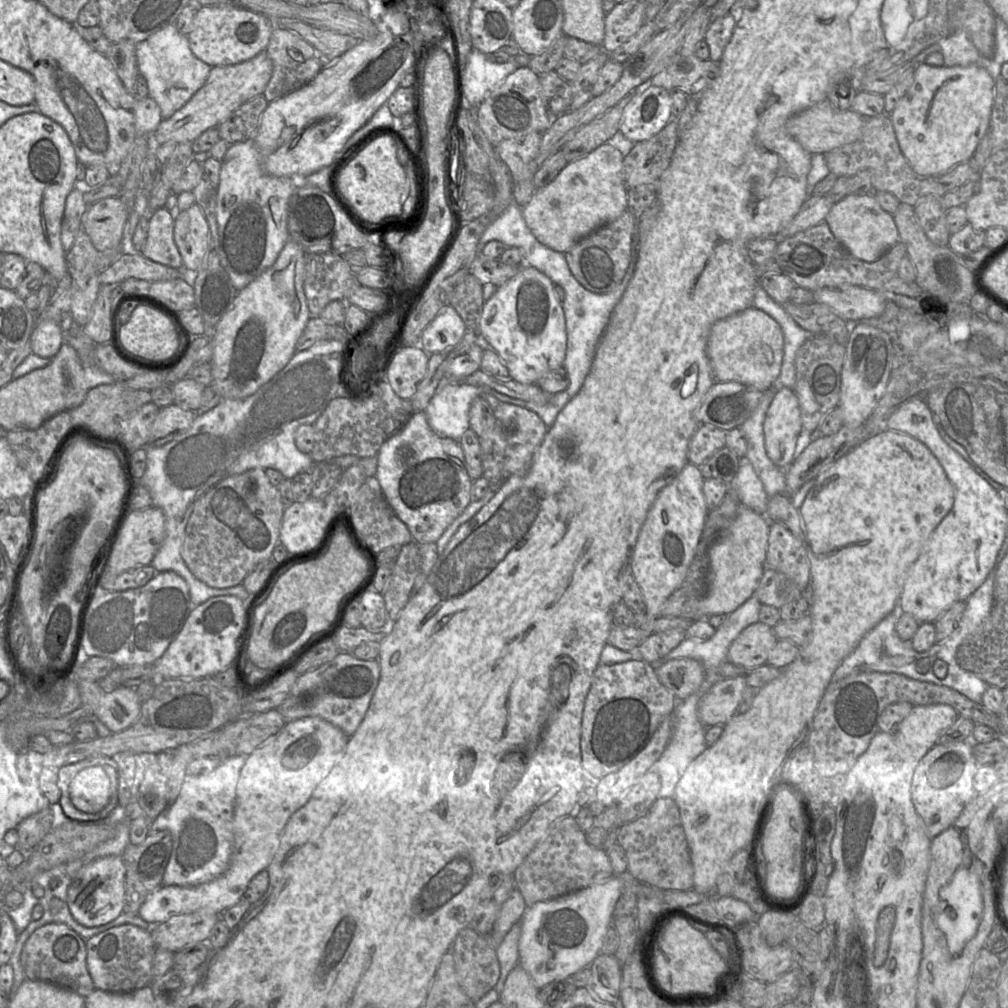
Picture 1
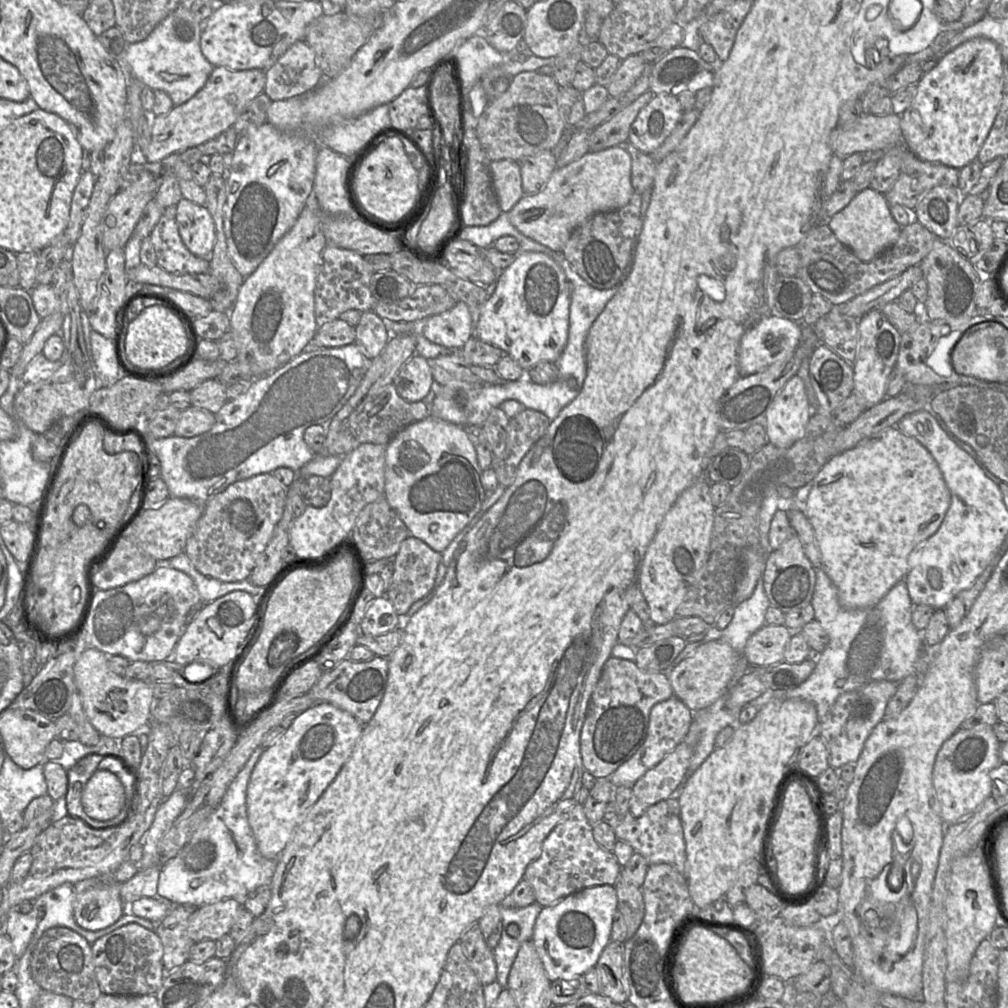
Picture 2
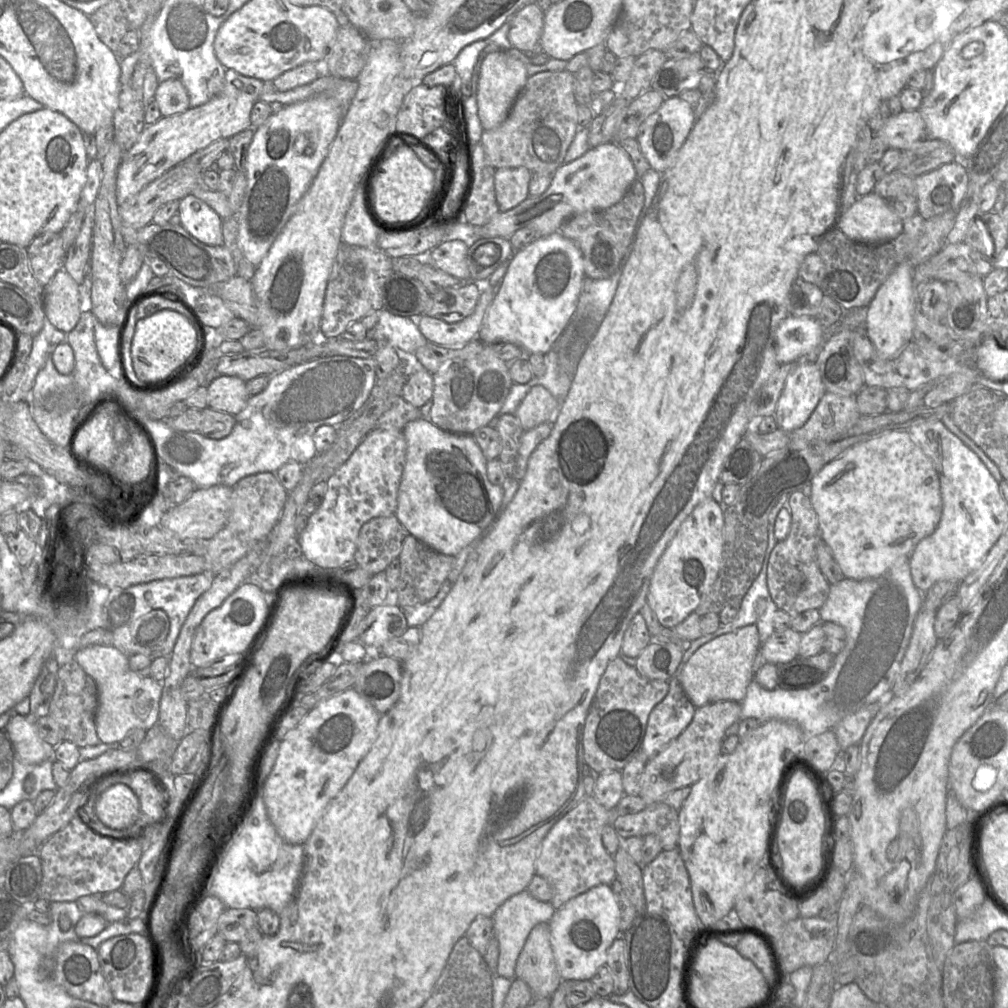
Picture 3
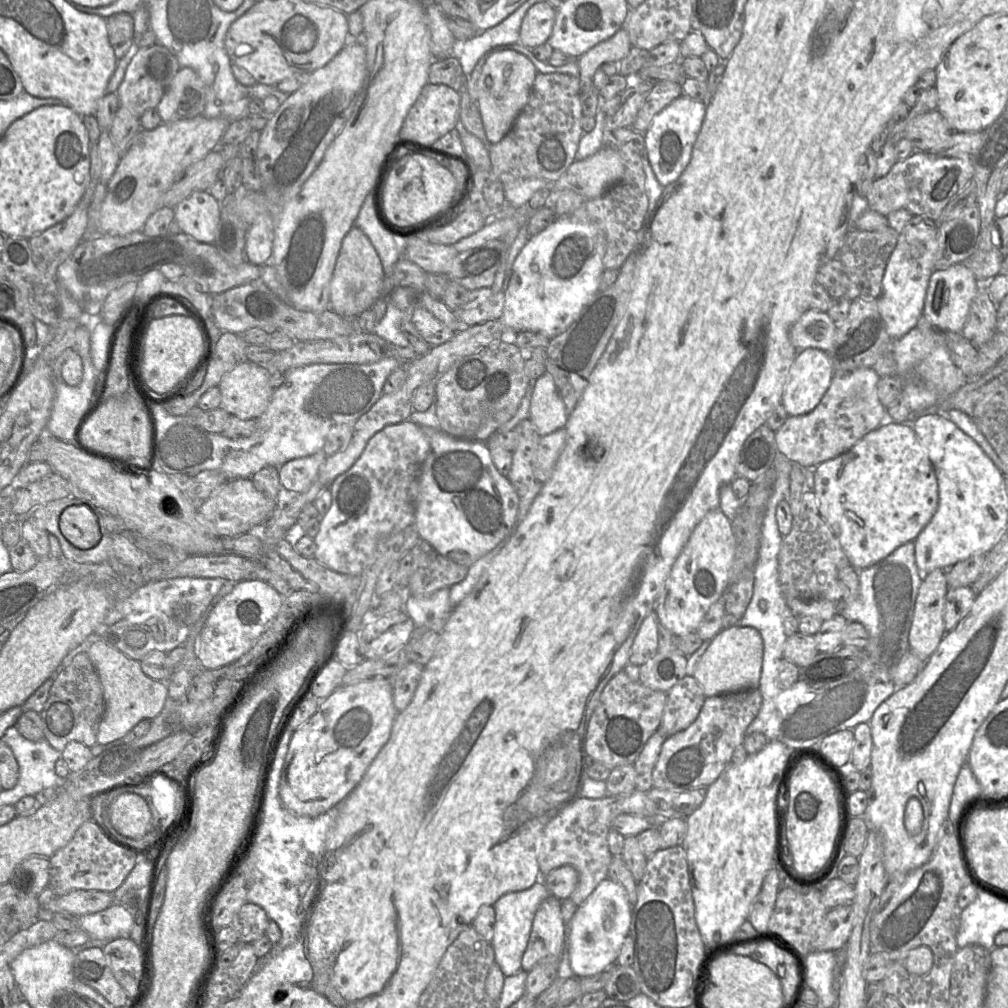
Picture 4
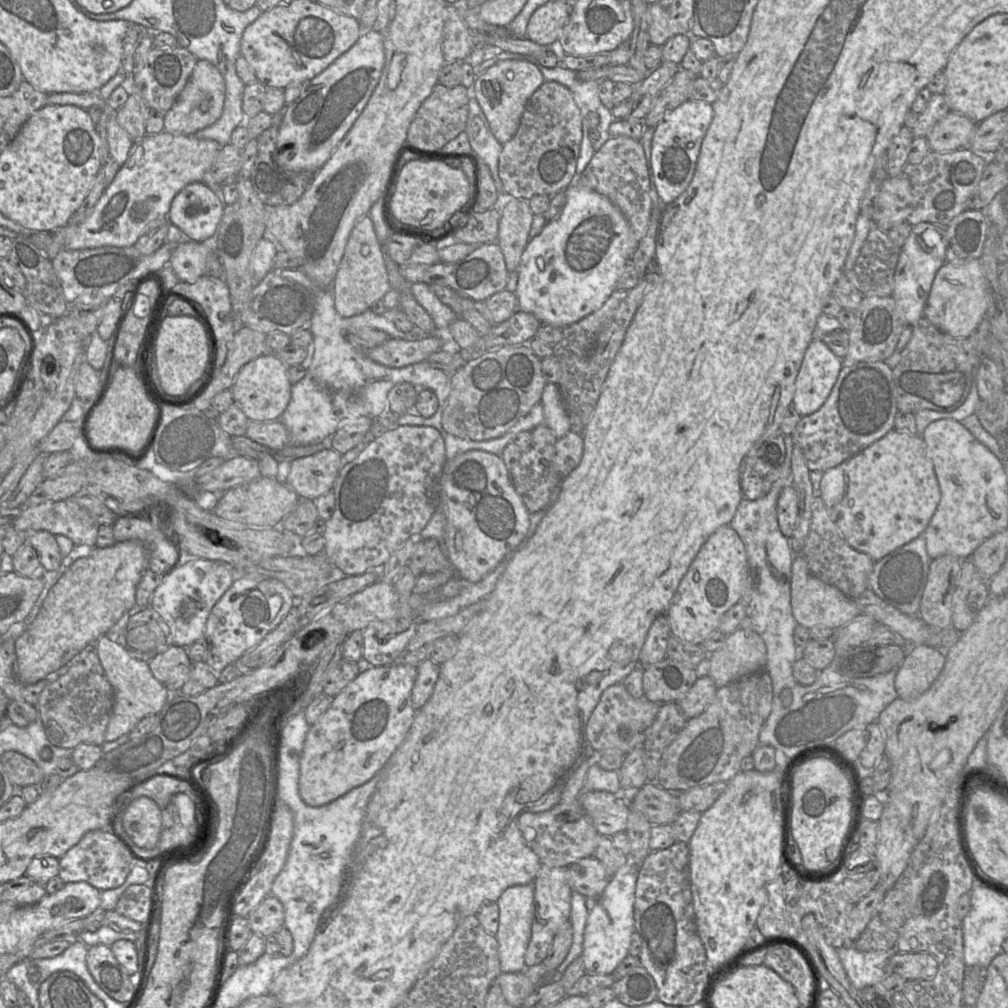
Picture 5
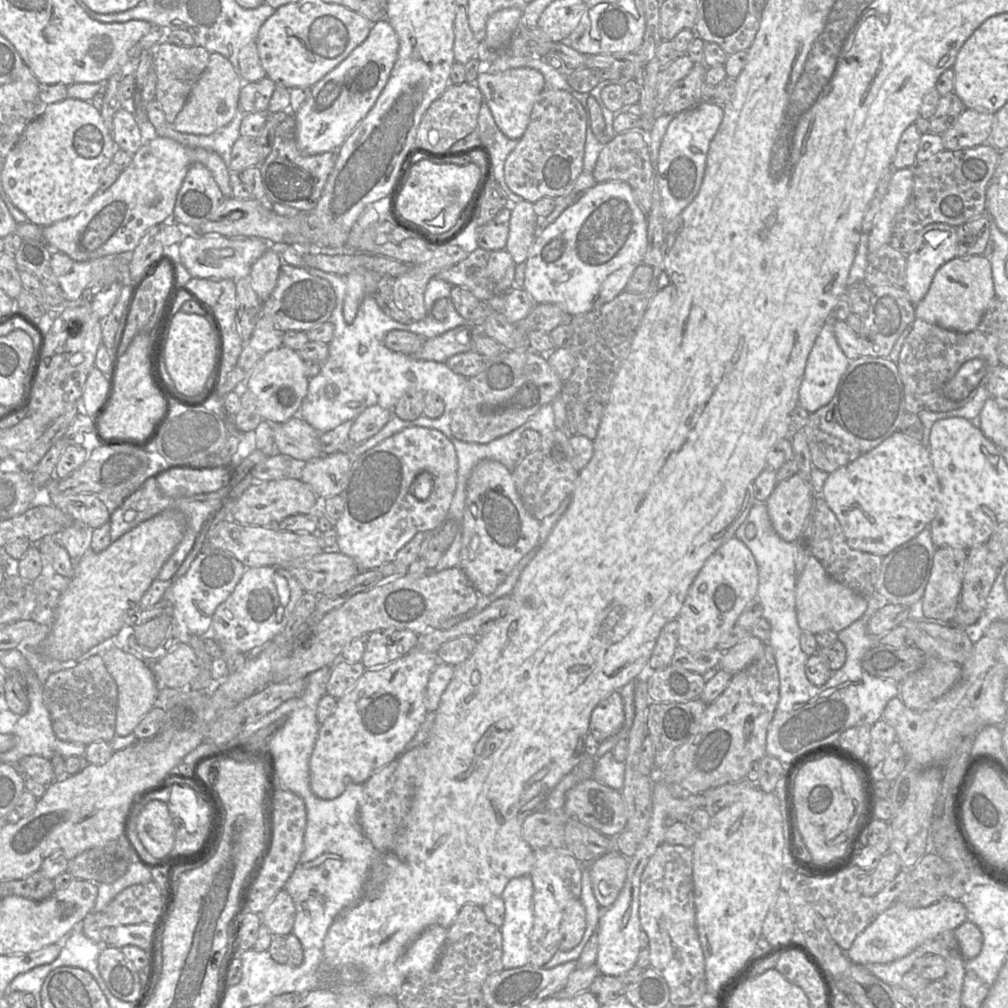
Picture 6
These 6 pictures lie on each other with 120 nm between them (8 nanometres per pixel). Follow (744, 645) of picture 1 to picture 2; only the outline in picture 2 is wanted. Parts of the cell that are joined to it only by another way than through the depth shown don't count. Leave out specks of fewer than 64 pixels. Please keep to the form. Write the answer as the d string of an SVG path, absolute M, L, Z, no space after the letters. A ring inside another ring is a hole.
M764 625L746 642L743 656L753 666L769 666L784 661L784 652L792 636L784 625Z

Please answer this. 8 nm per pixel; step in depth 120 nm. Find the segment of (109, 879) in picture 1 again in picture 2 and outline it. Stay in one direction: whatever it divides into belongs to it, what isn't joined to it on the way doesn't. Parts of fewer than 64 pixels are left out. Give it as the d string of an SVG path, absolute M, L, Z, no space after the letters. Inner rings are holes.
M107 882L77 894L73 902L76 923L83 929L97 931L115 923L123 914L120 884Z

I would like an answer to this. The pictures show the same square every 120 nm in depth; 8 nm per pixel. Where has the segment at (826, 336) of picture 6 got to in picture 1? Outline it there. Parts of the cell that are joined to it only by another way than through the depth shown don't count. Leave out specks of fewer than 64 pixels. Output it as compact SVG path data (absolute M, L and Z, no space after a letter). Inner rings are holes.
M777 388L774 398L767 410L764 422L764 446L770 460L785 470L795 458L796 442L802 428L801 412L798 398L792 388Z

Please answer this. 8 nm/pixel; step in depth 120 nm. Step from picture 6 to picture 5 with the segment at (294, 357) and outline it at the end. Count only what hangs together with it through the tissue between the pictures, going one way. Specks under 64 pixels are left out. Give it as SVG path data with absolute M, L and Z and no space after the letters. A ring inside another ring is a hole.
M269 352L248 362L240 370L230 390L234 403L250 421L275 421L281 417L291 398L292 384L288 379L287 369L286 364Z

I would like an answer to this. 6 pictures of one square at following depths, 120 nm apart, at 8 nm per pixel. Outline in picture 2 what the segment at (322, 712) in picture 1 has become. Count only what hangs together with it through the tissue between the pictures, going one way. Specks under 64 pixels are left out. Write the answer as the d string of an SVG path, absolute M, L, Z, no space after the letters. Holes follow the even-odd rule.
M375 656L370 661L355 662L346 658L332 669L324 670L320 679L307 692L316 703L328 702L353 715L362 725L367 724L375 714L383 698L388 677L388 658Z

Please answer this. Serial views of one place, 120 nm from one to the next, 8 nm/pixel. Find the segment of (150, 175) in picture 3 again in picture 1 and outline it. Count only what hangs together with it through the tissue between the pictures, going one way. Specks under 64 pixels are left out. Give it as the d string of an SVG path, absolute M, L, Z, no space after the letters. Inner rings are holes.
M266 50L239 64L212 67L205 84L191 99L171 117L162 120L154 132L155 143L193 143L207 129L218 127L244 103L263 94L272 72L273 63Z

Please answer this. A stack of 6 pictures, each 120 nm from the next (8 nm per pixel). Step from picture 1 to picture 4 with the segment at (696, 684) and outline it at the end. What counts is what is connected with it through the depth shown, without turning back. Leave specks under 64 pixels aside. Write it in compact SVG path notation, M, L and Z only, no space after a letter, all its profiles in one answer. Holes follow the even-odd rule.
M734 626L722 629L712 640L697 663L693 677L706 698L737 693L759 687L764 644L760 632L753 627Z

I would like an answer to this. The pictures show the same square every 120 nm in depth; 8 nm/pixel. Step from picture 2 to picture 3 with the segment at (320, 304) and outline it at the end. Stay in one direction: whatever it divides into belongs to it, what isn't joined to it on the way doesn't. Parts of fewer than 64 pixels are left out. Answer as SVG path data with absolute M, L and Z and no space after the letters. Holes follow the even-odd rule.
M342 242L334 259L325 291L320 335L325 338L338 337L351 323L359 321L365 315L375 311L388 311L383 308L382 289L393 273L392 258L380 249L369 249Z

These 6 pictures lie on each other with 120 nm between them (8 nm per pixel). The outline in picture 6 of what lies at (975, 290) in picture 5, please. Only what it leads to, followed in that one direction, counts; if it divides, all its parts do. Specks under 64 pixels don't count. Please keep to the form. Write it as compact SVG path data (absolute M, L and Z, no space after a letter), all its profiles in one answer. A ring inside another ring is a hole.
M983 255L955 257L937 270L927 294L916 304L915 316L946 329L968 333L977 328L995 297L990 259Z

